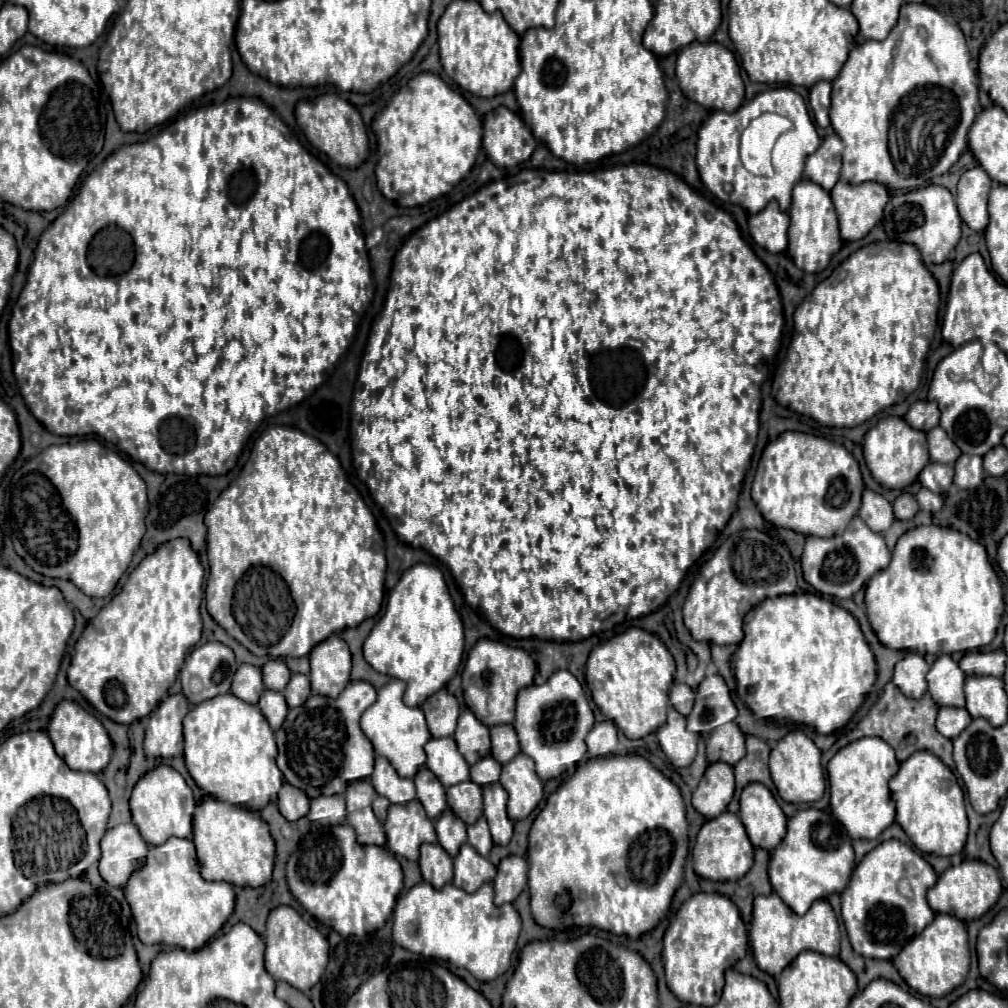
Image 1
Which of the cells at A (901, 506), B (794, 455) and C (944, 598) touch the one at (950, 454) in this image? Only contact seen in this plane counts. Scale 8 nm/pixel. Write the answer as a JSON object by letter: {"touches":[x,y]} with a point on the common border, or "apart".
{"A":"apart","B":"apart","C":"apart"}

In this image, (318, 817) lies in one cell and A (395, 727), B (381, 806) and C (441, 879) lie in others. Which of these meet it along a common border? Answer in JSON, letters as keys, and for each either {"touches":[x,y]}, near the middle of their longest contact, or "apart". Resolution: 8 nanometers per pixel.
{"A":"apart","B":"apart","C":"apart"}

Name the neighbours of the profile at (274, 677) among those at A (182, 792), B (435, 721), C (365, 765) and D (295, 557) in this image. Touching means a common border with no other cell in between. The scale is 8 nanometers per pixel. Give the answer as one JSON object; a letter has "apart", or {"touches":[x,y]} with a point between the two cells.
{"A":"apart","B":"apart","C":"apart","D":{"touches":[276,658]}}

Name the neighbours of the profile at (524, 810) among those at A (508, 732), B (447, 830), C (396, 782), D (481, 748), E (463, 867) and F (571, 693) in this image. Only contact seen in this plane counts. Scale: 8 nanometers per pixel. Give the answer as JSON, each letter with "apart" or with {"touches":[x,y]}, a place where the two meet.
{"A":{"touches":[511,759]},"B":"apart","C":"apart","D":"apart","E":"apart","F":{"touches":[534,765]}}

